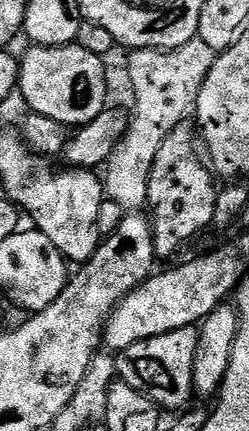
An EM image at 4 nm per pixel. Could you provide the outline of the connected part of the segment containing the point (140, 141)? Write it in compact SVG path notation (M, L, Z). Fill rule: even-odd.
M198 39L176 49L137 49L126 54L127 77L135 96L135 110L129 113L127 129L105 166L101 180L106 200L115 201L125 211L139 211L147 205L149 171L155 153L168 133L192 112L205 75L213 67L217 50Z

